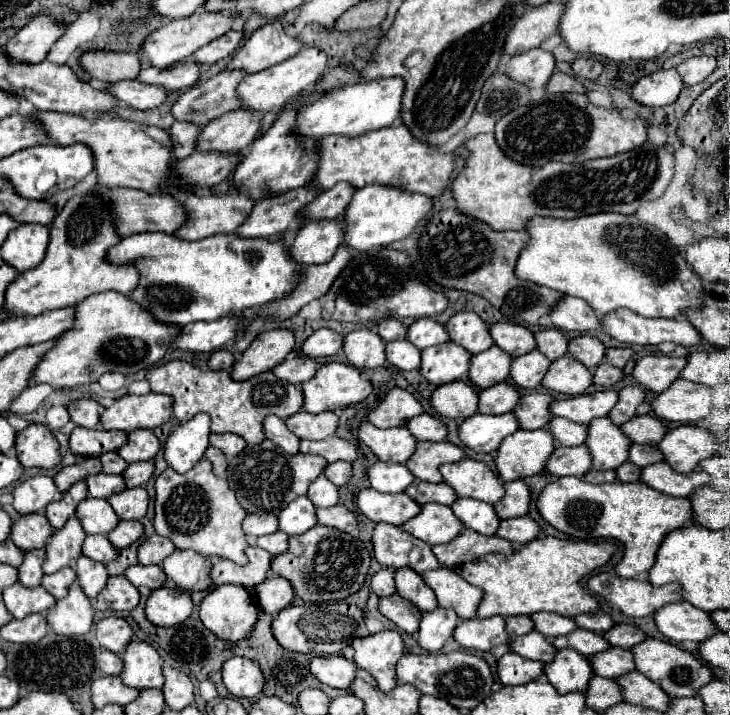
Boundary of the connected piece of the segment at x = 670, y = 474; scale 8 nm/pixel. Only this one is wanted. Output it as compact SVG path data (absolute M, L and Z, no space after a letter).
M659 462L659 464L651 464L643 468L641 480L647 486L669 496L691 496L697 488L707 486L711 482L711 476L703 470L681 474L681 472L671 470L667 462Z

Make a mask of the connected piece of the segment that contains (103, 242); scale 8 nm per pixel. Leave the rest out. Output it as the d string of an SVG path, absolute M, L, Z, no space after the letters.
M91 192L79 194L67 200L67 204L57 212L51 224L49 246L45 258L17 280L13 280L5 292L5 308L7 318L15 318L21 314L43 314L47 310L69 308L79 304L91 294L99 292L119 292L129 294L137 282L137 270L133 266L111 266L105 260L107 250L119 242L115 234L115 226L111 222L111 214L103 208L105 202Z

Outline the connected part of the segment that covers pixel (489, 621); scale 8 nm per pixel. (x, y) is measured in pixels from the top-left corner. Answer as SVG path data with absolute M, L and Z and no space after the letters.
M491 616L491 618L471 618L461 620L461 624L455 628L455 640L463 648L489 652L495 646L509 646L511 638L505 632L505 618L503 616Z

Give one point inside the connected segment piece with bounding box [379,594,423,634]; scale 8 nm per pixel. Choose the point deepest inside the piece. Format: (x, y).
(404, 614)

